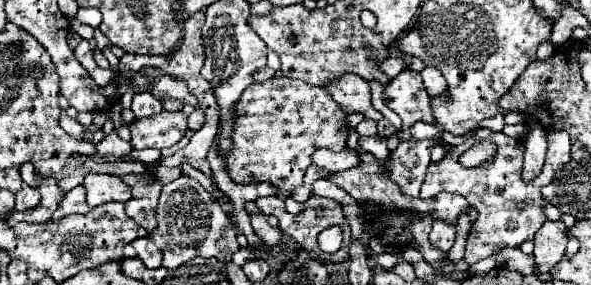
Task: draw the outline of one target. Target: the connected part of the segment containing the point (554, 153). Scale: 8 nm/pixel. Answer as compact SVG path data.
M565 130L549 132L547 140L549 140L549 150L547 150L547 160L545 160L545 184L547 180L551 180L555 170L561 170L561 166L569 162L571 158L571 152L569 152L571 140L569 140L569 134L565 134Z

